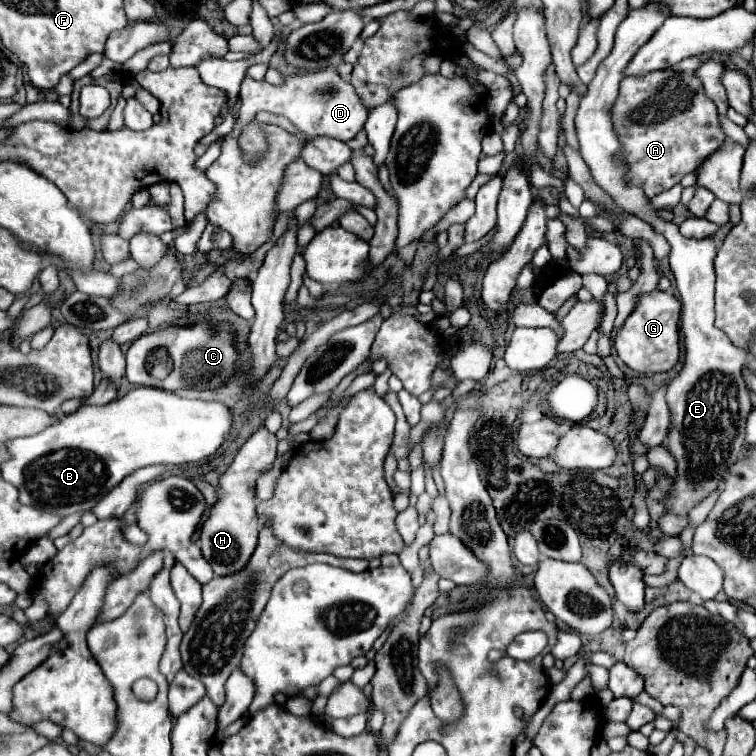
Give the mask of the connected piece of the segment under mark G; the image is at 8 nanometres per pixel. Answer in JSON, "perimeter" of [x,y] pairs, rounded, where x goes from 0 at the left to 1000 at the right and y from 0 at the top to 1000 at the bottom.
{"perimeter":[[[865,384],[862,389],[852,392],[852,397],[847,397],[841,402],[841,410],[831,418],[831,423],[825,426],[825,431],[815,442],[812,460],[815,460],[815,466],[820,471],[820,476],[828,484],[833,484],[836,489],[841,489],[844,495],[868,495],[868,492],[884,492],[884,489],[889,489],[897,481],[897,476],[899,476],[899,439],[897,439],[897,426],[899,426],[899,399],[886,386]]]}

